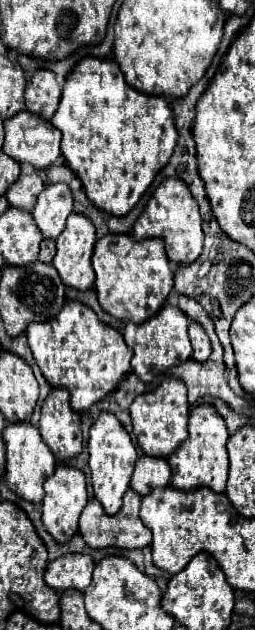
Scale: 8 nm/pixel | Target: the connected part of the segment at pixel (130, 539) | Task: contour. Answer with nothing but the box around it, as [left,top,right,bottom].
[79,489,151,549]

